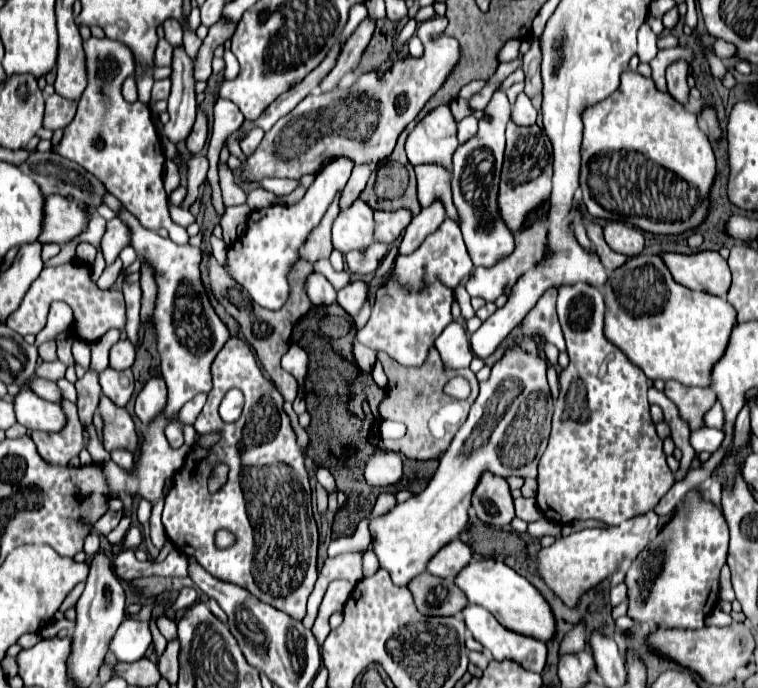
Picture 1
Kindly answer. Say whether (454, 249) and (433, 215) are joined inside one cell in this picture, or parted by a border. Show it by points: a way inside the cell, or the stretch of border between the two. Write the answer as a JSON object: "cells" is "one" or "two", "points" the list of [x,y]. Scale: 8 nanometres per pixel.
{"cells":"two","points":[[400,255],[408,255],[415,252],[422,245],[422,242],[440,227],[440,224],[447,217]]}

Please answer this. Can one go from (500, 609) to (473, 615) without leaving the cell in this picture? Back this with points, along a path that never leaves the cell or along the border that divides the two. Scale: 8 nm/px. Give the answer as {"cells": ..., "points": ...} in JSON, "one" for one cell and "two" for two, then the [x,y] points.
{"cells":"two","points":[[469,604],[486,608],[502,626],[518,632],[518,634],[525,634],[546,643]]}

